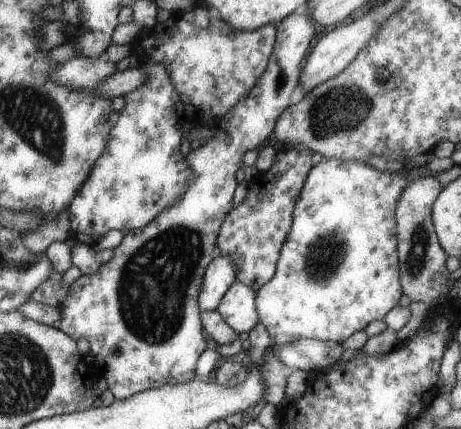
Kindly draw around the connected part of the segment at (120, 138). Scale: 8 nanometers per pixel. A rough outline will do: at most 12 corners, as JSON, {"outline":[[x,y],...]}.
{"outline":[[162,62],[124,96],[109,146],[67,210],[91,247],[144,229],[195,179]]}

